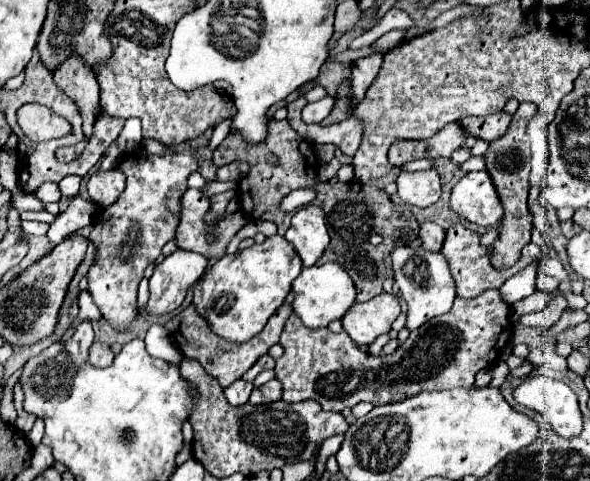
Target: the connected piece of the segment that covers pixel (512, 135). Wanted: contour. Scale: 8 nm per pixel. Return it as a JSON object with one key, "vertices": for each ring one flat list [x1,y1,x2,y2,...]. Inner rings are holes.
{"vertices":[[521,103,517,113,513,115,511,127,501,139,495,139,489,143,489,149,485,153,485,167,487,173,495,185,495,191,499,195,499,201,503,205,503,217,499,237,489,249,491,265,495,269,507,269,509,263,517,263,521,249,531,241,531,229,533,229,533,217,527,207,527,195,529,195,529,171,531,171,531,139,525,133,527,123,533,119,537,105,535,103]]}

